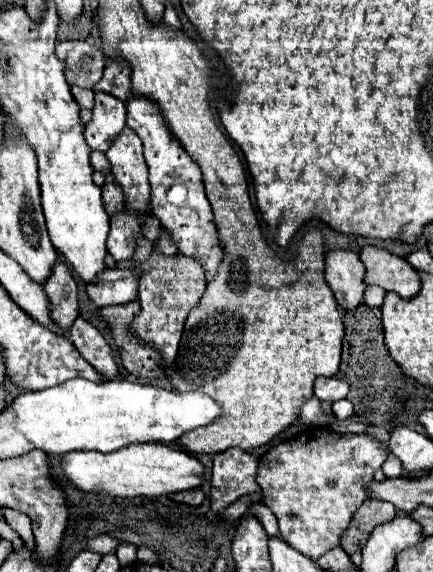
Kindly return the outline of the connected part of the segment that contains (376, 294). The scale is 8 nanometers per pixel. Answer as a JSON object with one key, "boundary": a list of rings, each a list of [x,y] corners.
{"boundary":[[[367,286],[363,302],[365,302],[367,306],[371,306],[371,308],[381,308],[383,298],[385,298],[385,290],[383,290],[383,288],[379,288],[379,286]]]}

